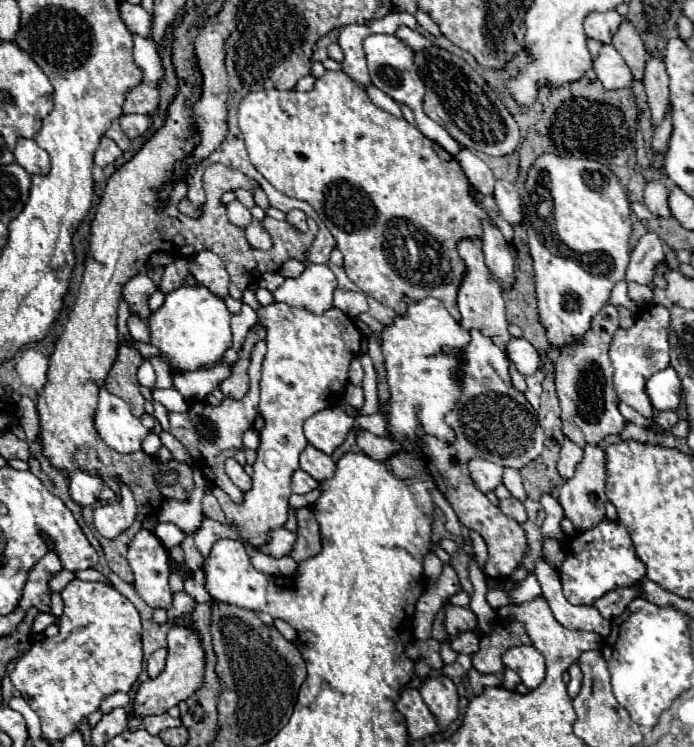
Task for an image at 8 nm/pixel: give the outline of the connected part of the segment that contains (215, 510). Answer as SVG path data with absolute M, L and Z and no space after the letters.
M212 493L204 495L202 505L204 505L204 515L206 517L210 517L210 519L214 519L218 523L226 523L226 517L224 517L224 513L222 513L222 509L220 509L220 505L218 505L218 501L216 501L216 497Z

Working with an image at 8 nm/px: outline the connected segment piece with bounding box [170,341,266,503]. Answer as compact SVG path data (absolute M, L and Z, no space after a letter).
M260 341L254 345L252 361L250 361L250 391L244 399L234 401L226 397L222 405L208 405L208 403L192 403L186 413L170 413L170 433L190 451L196 465L202 469L204 477L228 493L234 503L244 501L244 493L230 481L224 473L224 461L234 457L238 449L242 449L242 433L254 425L258 415L258 401L260 401L260 377L262 377L262 357L266 355L266 343Z

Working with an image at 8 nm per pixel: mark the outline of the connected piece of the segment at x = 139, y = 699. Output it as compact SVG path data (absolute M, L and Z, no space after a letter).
M172 627L168 631L168 661L166 669L156 677L148 679L140 685L136 699L134 699L134 715L156 715L166 713L170 707L176 707L180 701L192 697L204 685L204 671L206 671L206 653L200 645L200 637L192 627Z

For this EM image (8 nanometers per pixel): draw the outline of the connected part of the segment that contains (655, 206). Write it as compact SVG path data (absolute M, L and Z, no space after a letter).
M654 181L646 185L644 191L644 205L660 219L668 219L670 217L670 209L668 209L668 183L664 181Z

